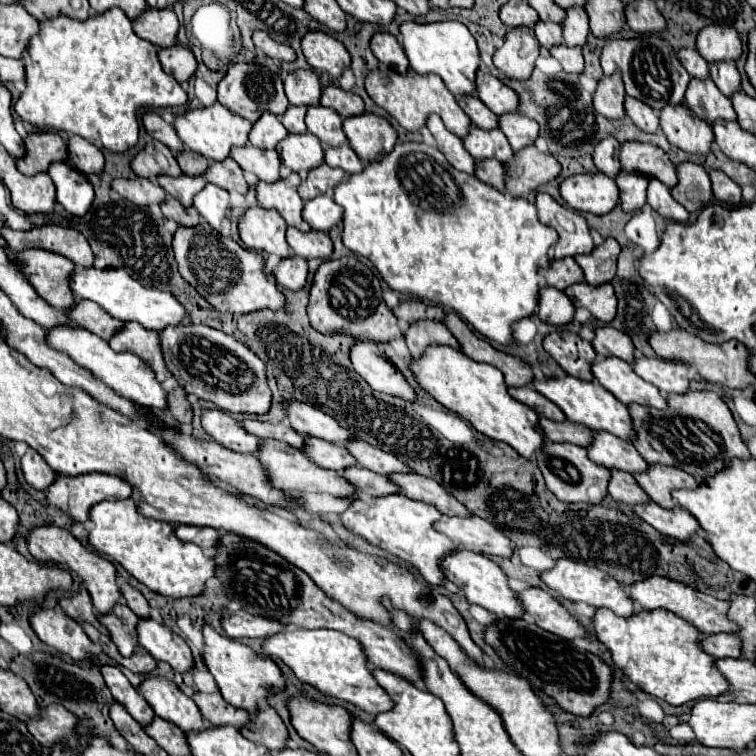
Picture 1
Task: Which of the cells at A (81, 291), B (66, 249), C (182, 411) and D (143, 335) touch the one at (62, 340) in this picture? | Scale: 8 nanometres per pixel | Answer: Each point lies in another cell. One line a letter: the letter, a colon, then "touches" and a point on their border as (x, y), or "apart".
A: apart
B: apart
C: touches (168, 401)
D: touches (137, 356)

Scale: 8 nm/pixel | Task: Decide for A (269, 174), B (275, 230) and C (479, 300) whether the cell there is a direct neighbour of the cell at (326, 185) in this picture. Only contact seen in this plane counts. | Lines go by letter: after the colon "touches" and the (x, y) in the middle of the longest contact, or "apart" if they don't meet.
A: apart
B: apart
C: touches (337, 184)

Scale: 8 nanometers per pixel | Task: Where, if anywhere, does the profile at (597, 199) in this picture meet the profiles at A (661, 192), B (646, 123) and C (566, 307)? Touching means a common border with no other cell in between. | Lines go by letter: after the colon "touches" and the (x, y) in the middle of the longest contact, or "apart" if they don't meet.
A: apart
B: apart
C: apart

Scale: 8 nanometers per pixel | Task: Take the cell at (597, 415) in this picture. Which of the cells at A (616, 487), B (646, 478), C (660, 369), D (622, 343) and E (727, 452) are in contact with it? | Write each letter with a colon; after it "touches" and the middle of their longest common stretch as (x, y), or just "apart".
A: apart
B: apart
C: apart
D: apart
E: touches (631, 423)

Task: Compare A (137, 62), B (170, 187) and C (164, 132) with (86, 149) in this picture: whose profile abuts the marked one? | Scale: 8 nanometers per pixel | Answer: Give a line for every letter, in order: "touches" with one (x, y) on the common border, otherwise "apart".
A: touches (85, 138)
B: apart
C: apart

